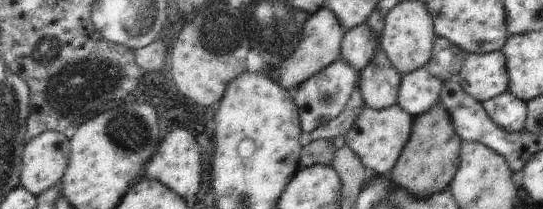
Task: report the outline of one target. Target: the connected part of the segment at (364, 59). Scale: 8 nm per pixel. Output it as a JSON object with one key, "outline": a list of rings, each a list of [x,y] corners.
{"outline":[[[365,22],[359,27],[353,27],[343,36],[340,58],[341,61],[349,63],[353,69],[356,69],[357,73],[360,73],[366,65],[369,65],[378,50],[376,37]]]}

